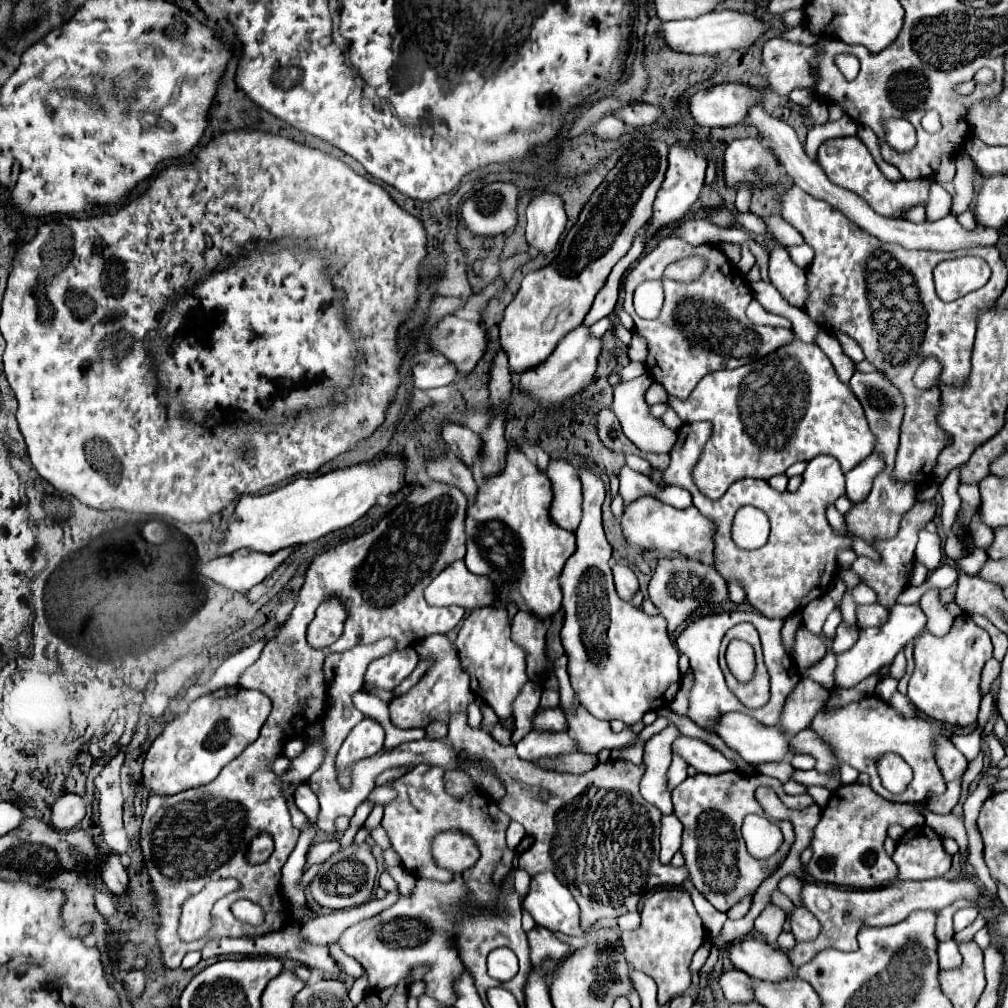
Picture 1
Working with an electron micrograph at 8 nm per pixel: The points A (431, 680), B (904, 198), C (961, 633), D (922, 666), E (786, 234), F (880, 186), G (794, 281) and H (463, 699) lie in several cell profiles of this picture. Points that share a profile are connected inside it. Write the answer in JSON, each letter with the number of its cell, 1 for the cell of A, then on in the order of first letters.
{"A":1,"B":2,"C":3,"D":3,"E":4,"F":2,"G":5,"H":1}

